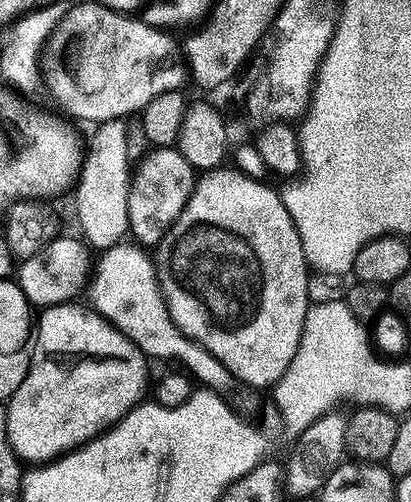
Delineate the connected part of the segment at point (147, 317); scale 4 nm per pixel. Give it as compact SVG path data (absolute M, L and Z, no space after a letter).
M122 242L100 253L101 262L98 266L96 263L95 273L87 286L87 296L89 292L90 300L88 303L93 311L111 321L123 334L127 334L127 338L131 338L131 342L135 342L135 346L139 346L139 350L144 352L146 357L154 361L181 360L180 367L200 387L225 397L234 409L255 407L257 400L253 396L256 395L252 391L243 390L242 385L229 373L227 366L219 362L219 358L203 350L203 346L184 336L175 326L161 293L161 283L157 281L154 261L150 253L148 256L145 252L148 251L136 243Z

